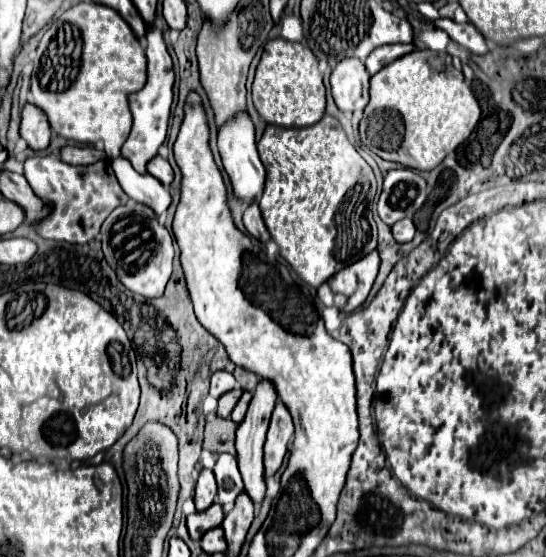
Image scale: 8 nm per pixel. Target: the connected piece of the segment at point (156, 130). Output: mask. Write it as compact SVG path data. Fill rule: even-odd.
M154 25L146 27L146 57L148 57L148 81L144 89L130 95L130 111L134 117L134 125L130 137L122 145L122 157L126 157L138 173L146 173L146 163L158 153L158 147L166 139L170 107L172 107L172 87L174 87L174 71L172 71L172 57L166 49L162 31Z

